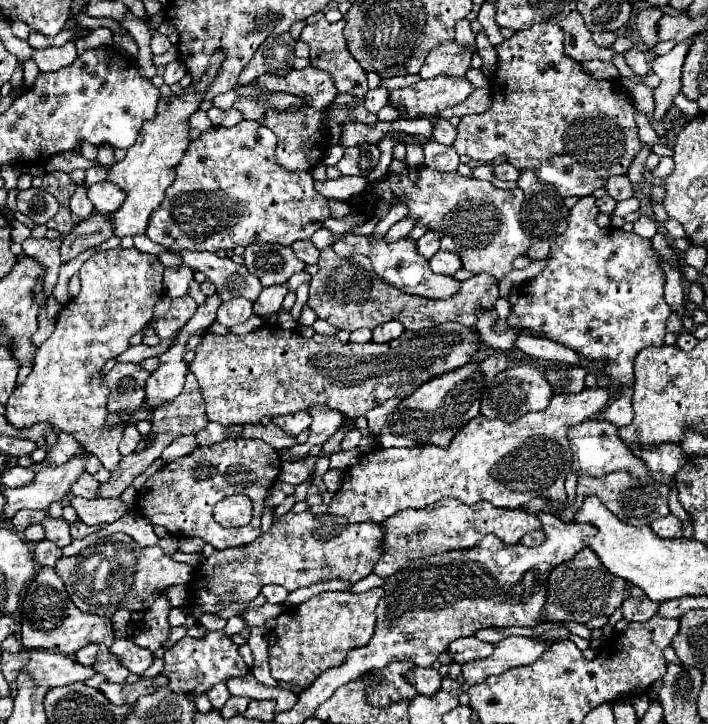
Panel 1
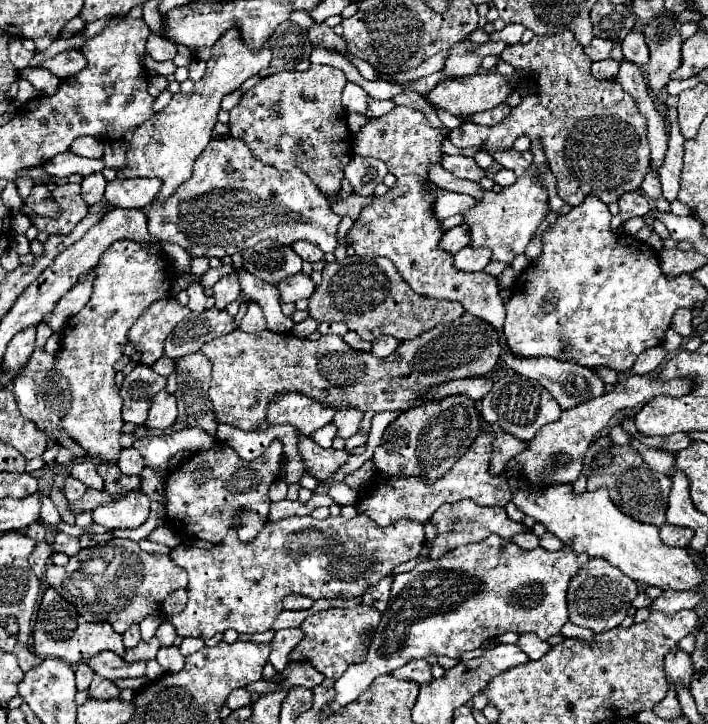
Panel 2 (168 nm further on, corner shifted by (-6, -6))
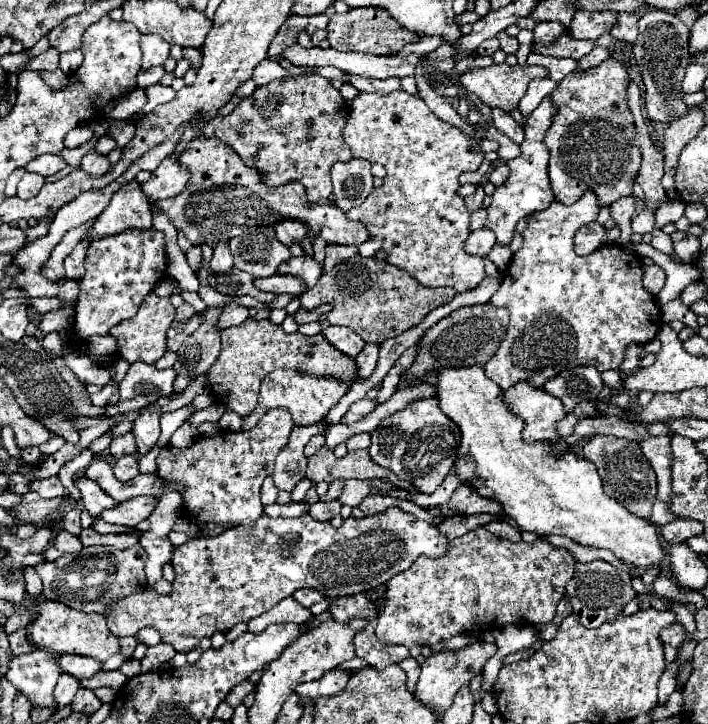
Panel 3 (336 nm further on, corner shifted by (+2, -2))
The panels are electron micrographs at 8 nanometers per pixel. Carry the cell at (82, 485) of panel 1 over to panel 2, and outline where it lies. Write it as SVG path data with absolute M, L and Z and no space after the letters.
M68 476L68 478L64 480L62 492L64 492L64 496L66 496L66 500L68 500L68 502L74 502L74 500L78 500L78 498L82 498L82 496L84 496L86 488L82 486L82 482L80 482L80 480L76 480L76 478Z

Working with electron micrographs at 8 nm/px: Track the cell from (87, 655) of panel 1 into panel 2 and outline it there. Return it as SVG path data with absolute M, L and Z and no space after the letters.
M84 664L76 666L76 690L86 690L90 686L92 678L94 678L94 674L92 674L92 670L88 670L88 666L84 666Z

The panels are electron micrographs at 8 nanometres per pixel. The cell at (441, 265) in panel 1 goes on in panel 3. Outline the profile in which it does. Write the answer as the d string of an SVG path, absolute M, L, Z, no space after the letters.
M476 230L476 232L470 232L468 240L464 242L464 250L466 254L472 254L472 256L480 256L484 258L492 246L496 244L496 236L492 234L492 230Z

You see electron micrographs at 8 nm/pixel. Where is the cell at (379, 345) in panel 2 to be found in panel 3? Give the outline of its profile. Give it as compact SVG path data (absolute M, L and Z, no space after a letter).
M372 342L372 344L366 344L364 350L356 356L356 362L360 366L360 378L368 378L374 372L376 360L378 360L378 350L380 350L380 344Z

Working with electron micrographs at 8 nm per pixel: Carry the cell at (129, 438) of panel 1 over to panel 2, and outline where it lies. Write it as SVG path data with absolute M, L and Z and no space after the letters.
M126 448L118 458L118 466L120 466L122 474L140 476L140 472L144 468L144 458L136 448Z

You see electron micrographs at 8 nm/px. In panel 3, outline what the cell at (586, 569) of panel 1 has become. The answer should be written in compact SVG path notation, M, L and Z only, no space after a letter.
M594 560L594 562L588 562L588 564L576 562L574 576L570 578L570 582L566 586L568 600L572 602L572 614L586 628L600 628L604 622L616 620L622 614L624 606L632 598L636 598L636 592L632 588L630 580L632 580L632 576L628 572L608 564L604 560Z

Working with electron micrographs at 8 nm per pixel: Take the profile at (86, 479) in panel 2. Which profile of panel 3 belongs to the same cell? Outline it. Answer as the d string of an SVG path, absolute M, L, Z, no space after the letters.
M80 474L74 480L74 484L80 490L84 508L90 512L90 516L98 516L102 510L116 506L116 502L96 482L92 482L90 478L84 478L84 474Z

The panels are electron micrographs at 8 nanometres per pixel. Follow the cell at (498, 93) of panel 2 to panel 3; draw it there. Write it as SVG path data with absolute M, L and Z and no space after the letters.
M492 64L460 76L462 86L476 94L490 108L502 108L510 112L518 106L532 78L544 78L548 72L542 66L508 66Z

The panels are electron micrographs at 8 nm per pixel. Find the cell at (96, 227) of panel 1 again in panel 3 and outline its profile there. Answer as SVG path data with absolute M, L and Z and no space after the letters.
M132 180L124 188L120 188L110 206L94 220L92 228L86 232L82 242L96 242L106 236L120 234L124 230L150 230L152 228L152 212L150 202L140 190L140 184Z

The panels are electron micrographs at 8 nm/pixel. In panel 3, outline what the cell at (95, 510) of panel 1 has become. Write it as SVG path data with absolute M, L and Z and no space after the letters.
M136 496L136 498L130 498L126 502L120 502L112 510L104 510L104 514L100 514L100 518L104 522L110 522L110 524L136 526L138 522L146 520L152 514L154 506L156 506L154 496Z

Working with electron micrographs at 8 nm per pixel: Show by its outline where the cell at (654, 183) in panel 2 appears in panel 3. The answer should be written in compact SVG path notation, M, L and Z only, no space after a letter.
M644 208L640 214L634 216L632 232L646 234L646 232L652 232L652 228L654 228L654 212L650 208Z

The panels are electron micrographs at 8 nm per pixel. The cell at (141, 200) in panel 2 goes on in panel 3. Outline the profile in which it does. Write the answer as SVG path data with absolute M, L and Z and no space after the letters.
M162 160L158 170L152 172L152 178L148 182L142 182L142 192L150 202L176 196L184 190L188 182L188 172L172 160Z

